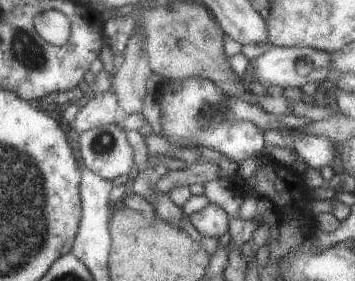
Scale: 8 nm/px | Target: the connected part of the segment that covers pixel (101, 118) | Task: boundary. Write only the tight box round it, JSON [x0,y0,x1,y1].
[71,91,121,134]

